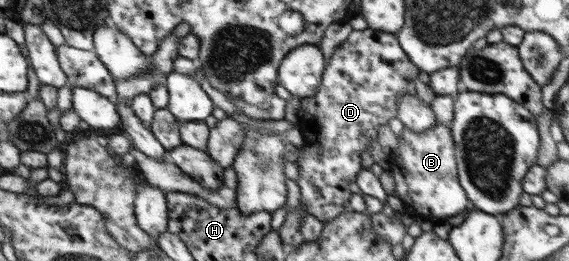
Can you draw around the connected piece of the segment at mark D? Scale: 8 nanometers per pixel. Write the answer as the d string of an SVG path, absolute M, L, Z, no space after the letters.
M366 28L363 30L351 30L345 40L334 48L334 51L329 58L328 63L324 66L322 77L320 78L320 85L318 93L312 97L300 100L300 117L298 117L297 127L302 131L302 137L304 137L304 143L300 149L300 157L296 161L296 167L298 172L298 179L296 179L296 185L300 188L300 205L301 211L312 215L318 221L328 222L333 221L337 215L340 215L342 211L342 205L348 203L348 197L350 197L350 191L348 191L348 183L354 181L354 177L357 177L358 171L360 171L360 153L370 152L370 142L376 137L376 131L382 125L387 125L388 120L396 117L397 105L399 105L399 98L401 95L411 95L416 99L421 99L428 106L431 99L434 99L437 95L433 92L430 86L430 76L424 75L409 59L405 51L400 47L398 37L395 34L383 32L380 30Z

